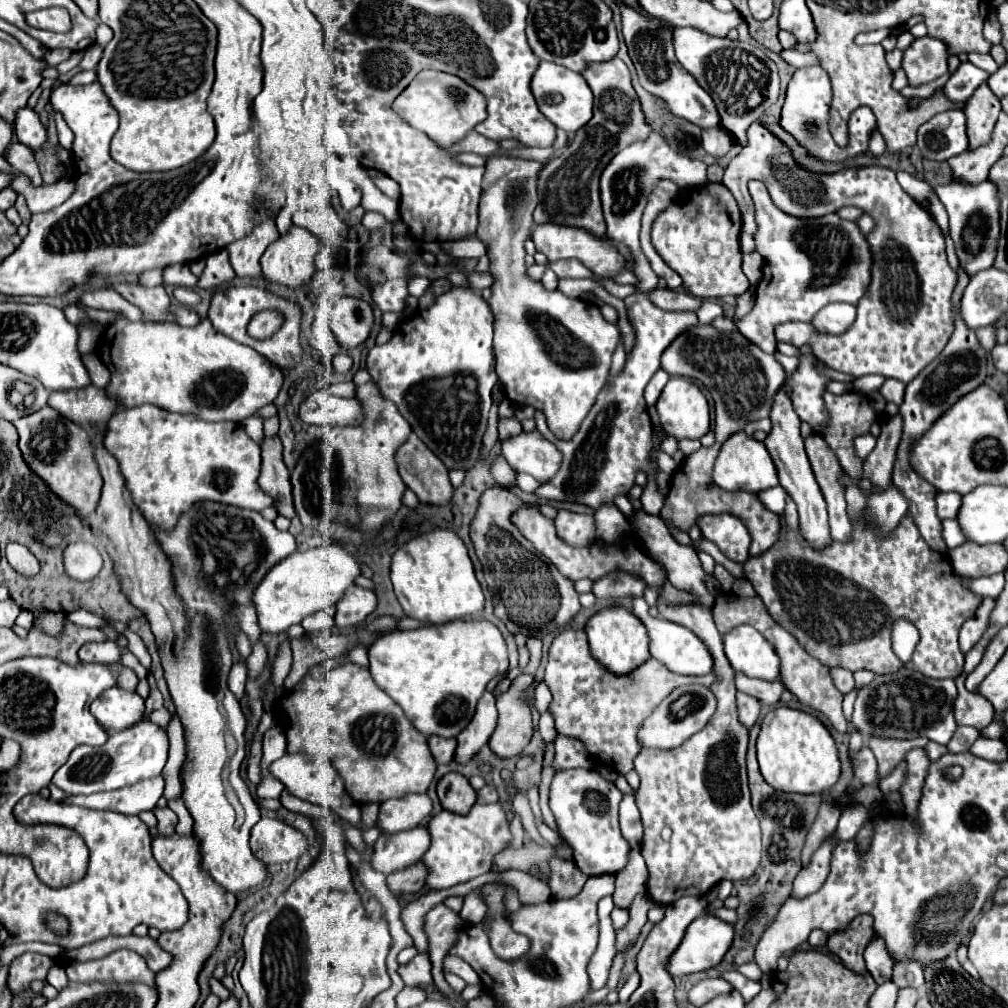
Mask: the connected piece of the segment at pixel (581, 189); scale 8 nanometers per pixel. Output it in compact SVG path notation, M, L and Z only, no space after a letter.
M614 57L610 63L596 63L582 75L594 93L594 115L586 127L578 129L572 143L544 165L538 177L540 203L534 211L534 223L572 225L590 231L594 237L606 237L606 223L600 207L598 179L608 161L634 141L650 135L650 127L642 119L638 97L632 89L630 71L626 63Z

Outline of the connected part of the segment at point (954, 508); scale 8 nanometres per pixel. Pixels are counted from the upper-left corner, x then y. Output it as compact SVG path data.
M938 493L936 503L938 503L938 517L940 519L956 519L962 497L958 493Z

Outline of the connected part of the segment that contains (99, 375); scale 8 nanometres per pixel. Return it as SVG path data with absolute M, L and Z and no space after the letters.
M92 353L82 355L82 361L84 361L86 369L88 369L88 375L92 379L92 385L104 389L104 385L108 381L108 369L106 369L106 365L96 355L92 355Z

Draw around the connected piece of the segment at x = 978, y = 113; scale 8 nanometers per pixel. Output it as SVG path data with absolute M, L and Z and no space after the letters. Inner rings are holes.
M982 83L982 87L974 91L974 95L966 101L964 107L964 115L968 119L966 133L970 139L970 147L982 147L982 143L990 141L1000 111L1000 101L990 91L988 83Z

